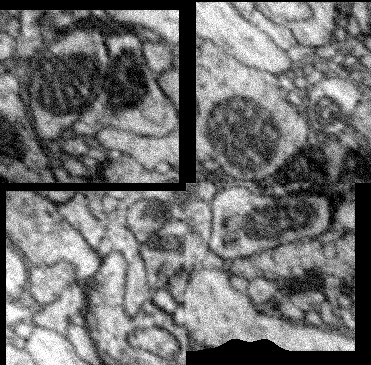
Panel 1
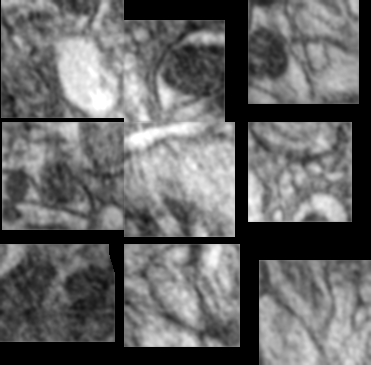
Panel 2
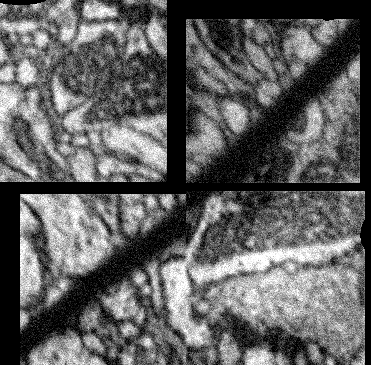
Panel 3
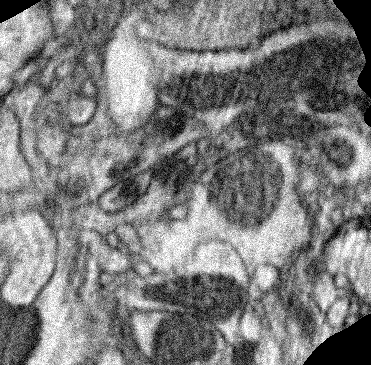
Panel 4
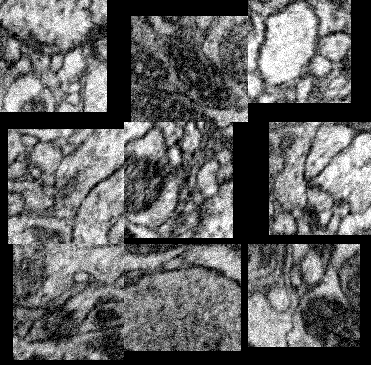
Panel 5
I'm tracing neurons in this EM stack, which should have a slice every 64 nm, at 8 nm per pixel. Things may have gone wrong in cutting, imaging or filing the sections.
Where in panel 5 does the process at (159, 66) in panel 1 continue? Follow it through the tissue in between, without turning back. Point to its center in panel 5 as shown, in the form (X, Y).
(313, 268)

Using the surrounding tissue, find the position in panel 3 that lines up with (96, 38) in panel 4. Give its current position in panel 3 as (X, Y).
(169, 339)

